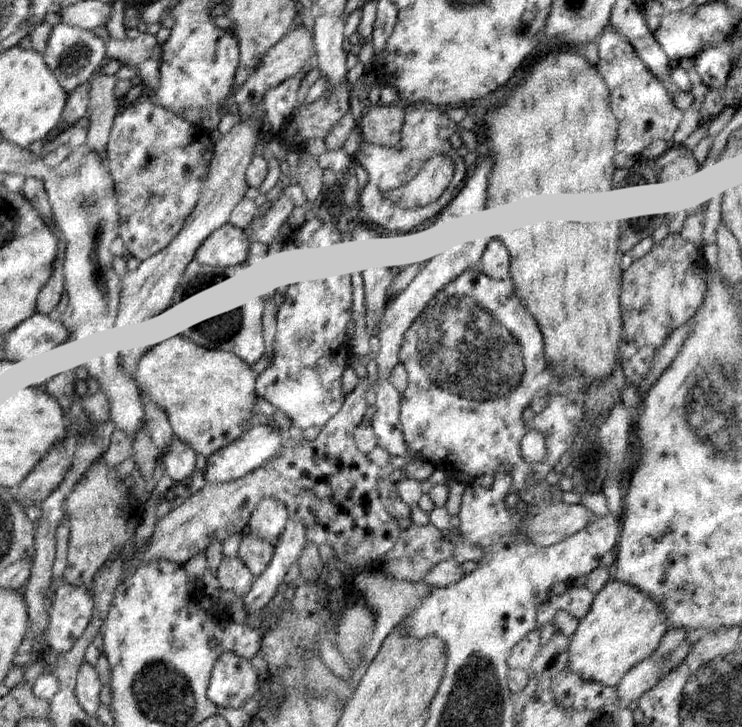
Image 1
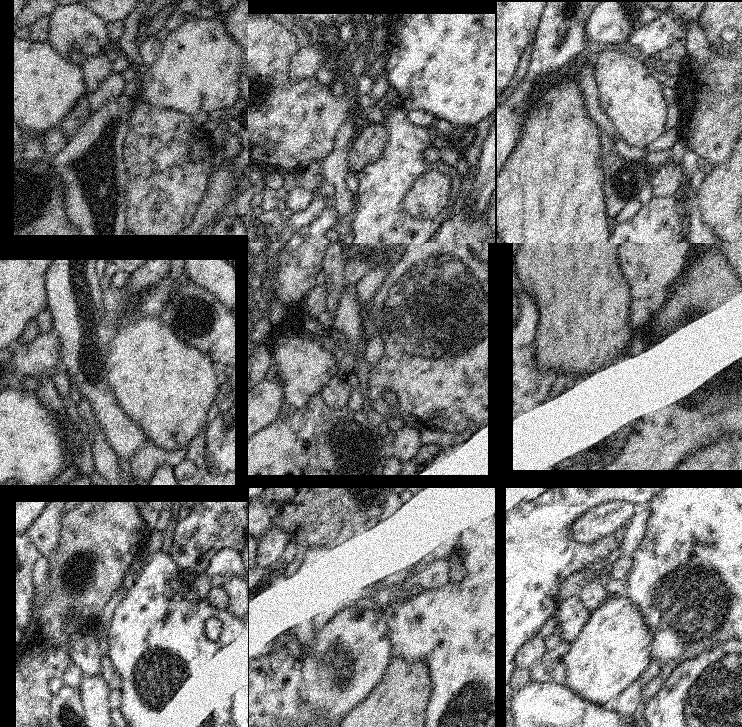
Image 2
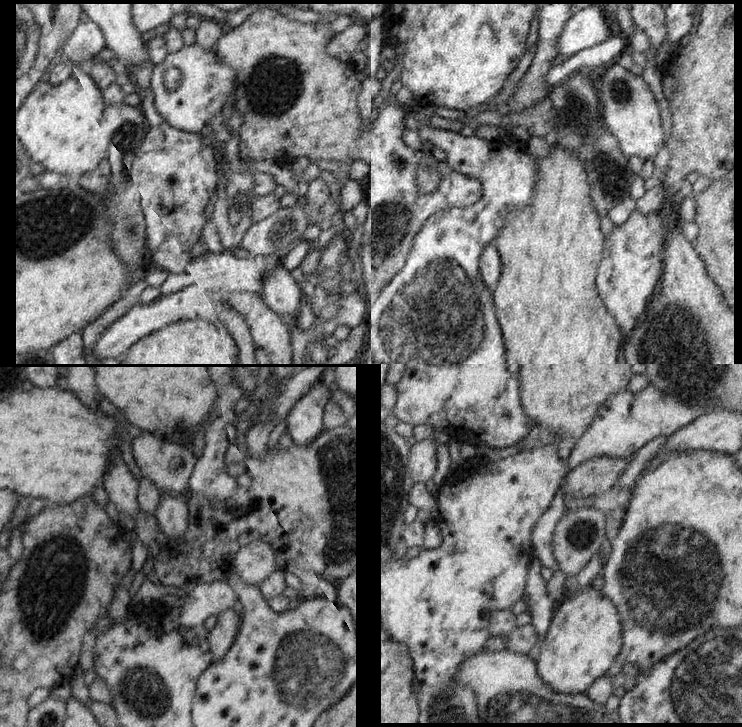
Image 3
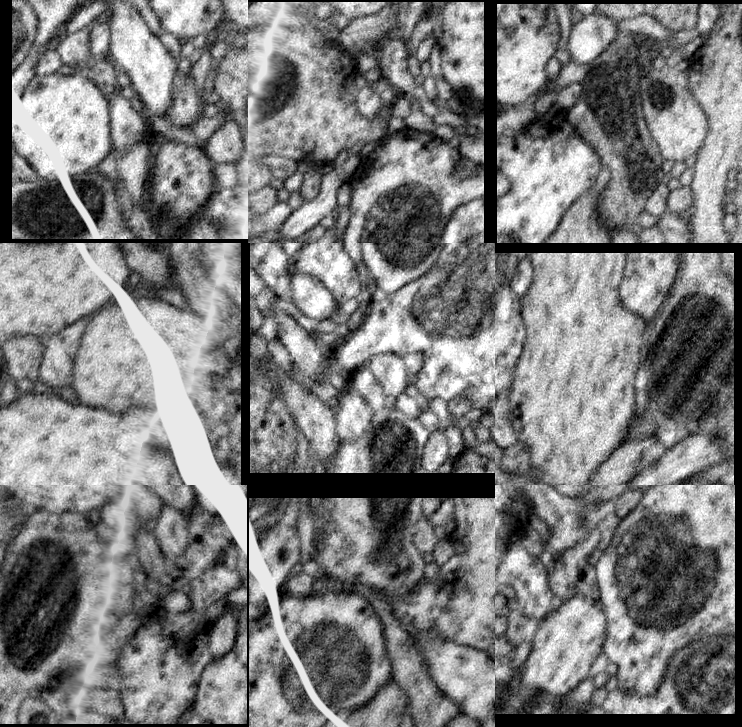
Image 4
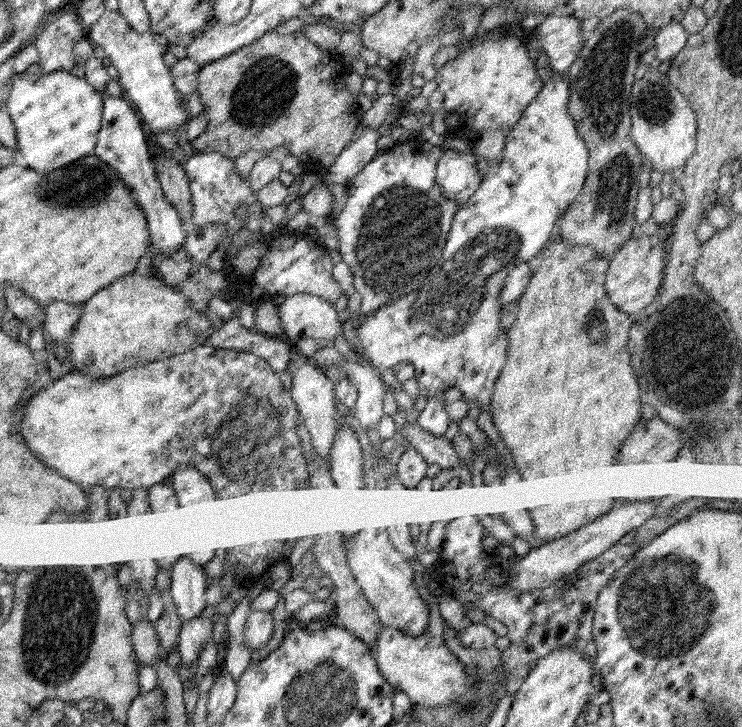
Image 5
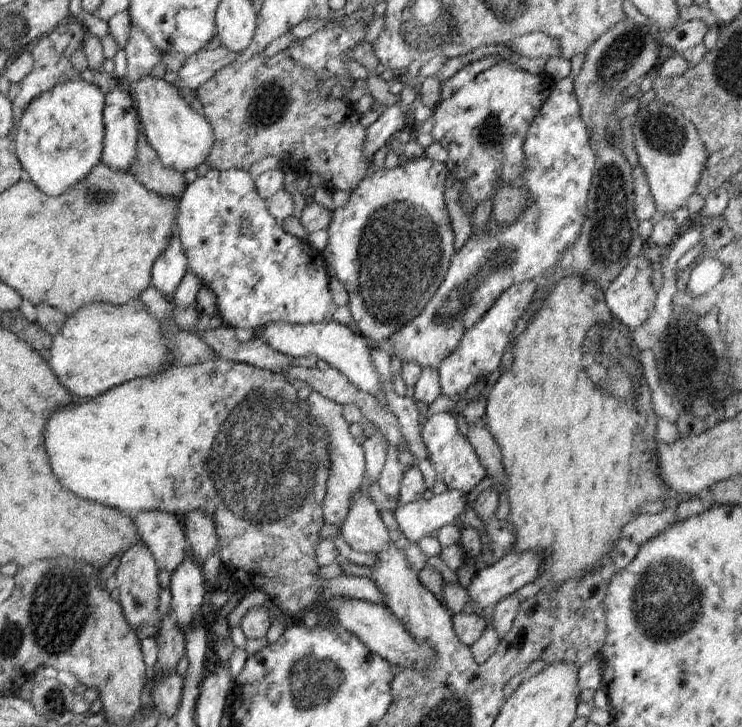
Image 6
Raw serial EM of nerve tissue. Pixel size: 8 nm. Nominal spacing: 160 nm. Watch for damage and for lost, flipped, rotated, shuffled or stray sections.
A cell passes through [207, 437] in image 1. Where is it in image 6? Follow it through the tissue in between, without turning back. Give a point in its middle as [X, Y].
[101, 346]

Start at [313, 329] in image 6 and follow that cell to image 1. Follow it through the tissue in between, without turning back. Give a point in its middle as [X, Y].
[228, 247]

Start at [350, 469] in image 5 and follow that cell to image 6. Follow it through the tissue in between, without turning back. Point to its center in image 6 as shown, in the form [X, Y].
[364, 530]

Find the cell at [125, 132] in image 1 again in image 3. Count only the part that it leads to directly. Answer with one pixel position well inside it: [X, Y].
[175, 175]

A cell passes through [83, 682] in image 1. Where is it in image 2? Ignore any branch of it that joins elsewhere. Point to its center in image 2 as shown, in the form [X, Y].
[94, 693]

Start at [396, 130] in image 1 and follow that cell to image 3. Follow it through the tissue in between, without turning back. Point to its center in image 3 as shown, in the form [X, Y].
[297, 101]

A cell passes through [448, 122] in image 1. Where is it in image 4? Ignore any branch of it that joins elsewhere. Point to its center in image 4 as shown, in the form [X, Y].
[403, 193]

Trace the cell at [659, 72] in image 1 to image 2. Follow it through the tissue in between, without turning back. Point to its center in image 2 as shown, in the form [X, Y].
[608, 24]

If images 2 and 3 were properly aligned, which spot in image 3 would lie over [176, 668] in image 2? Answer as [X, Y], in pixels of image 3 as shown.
[160, 677]

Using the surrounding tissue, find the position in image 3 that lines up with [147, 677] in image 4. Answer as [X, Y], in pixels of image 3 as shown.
[145, 697]

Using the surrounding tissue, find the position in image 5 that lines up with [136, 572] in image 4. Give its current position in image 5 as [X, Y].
[151, 603]

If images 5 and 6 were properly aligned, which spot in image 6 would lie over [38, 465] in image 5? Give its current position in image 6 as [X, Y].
[38, 476]

